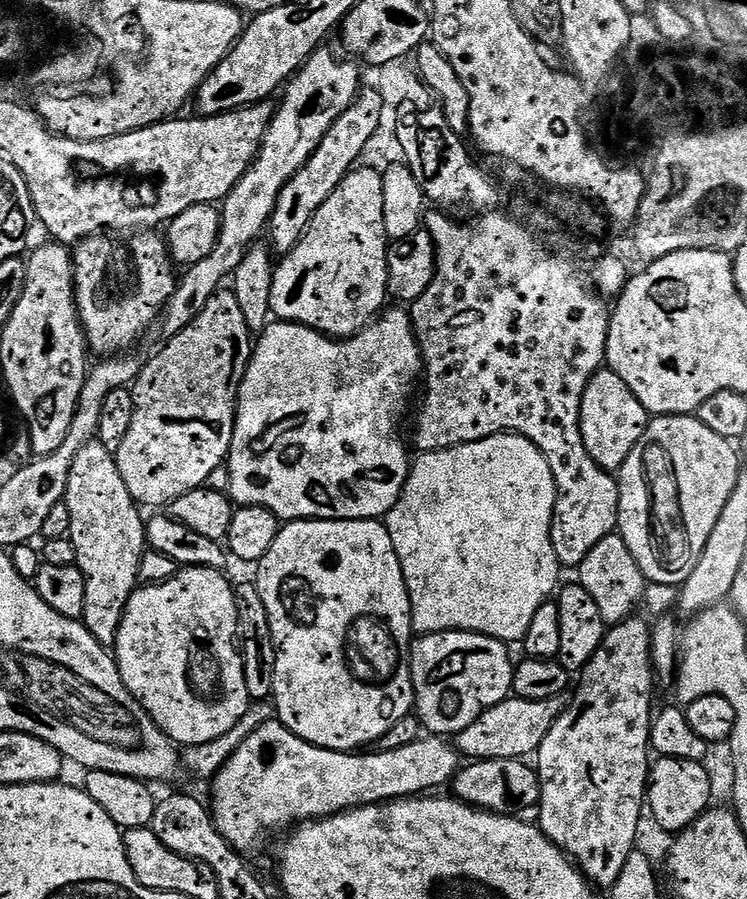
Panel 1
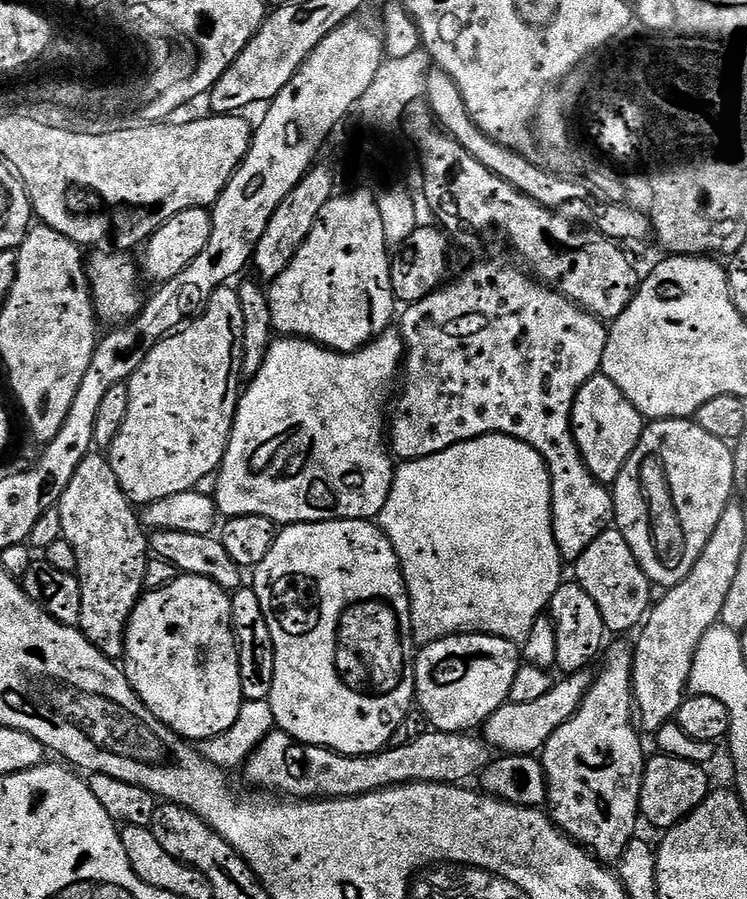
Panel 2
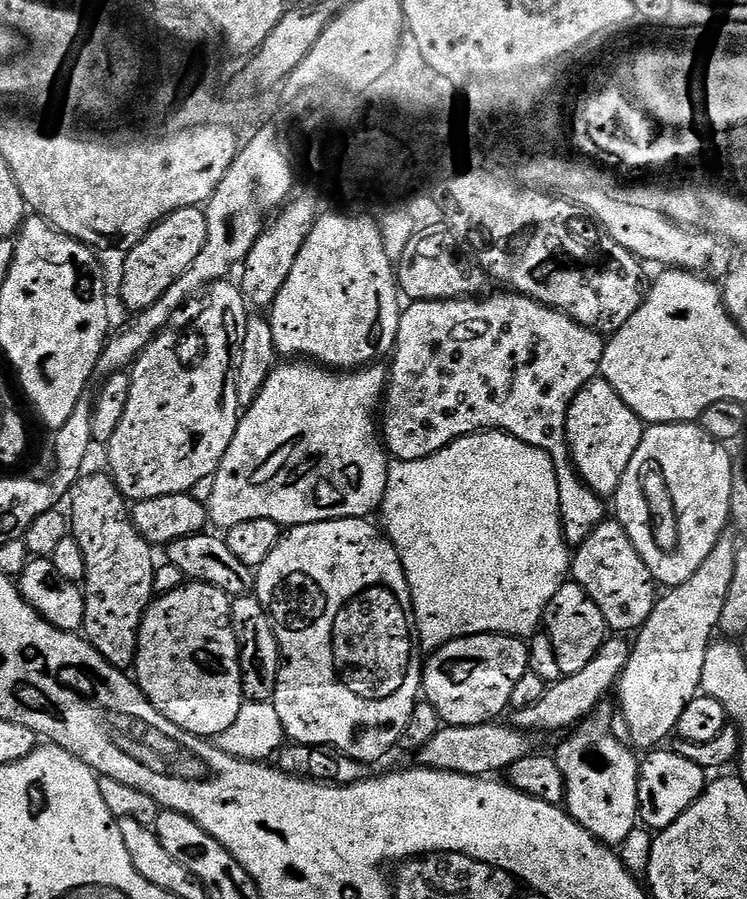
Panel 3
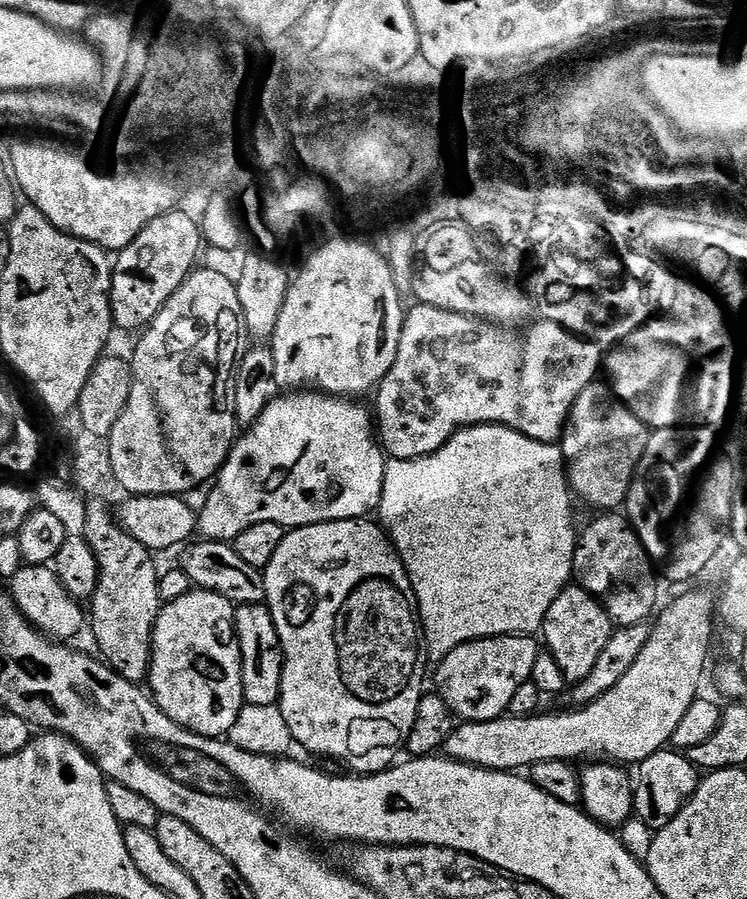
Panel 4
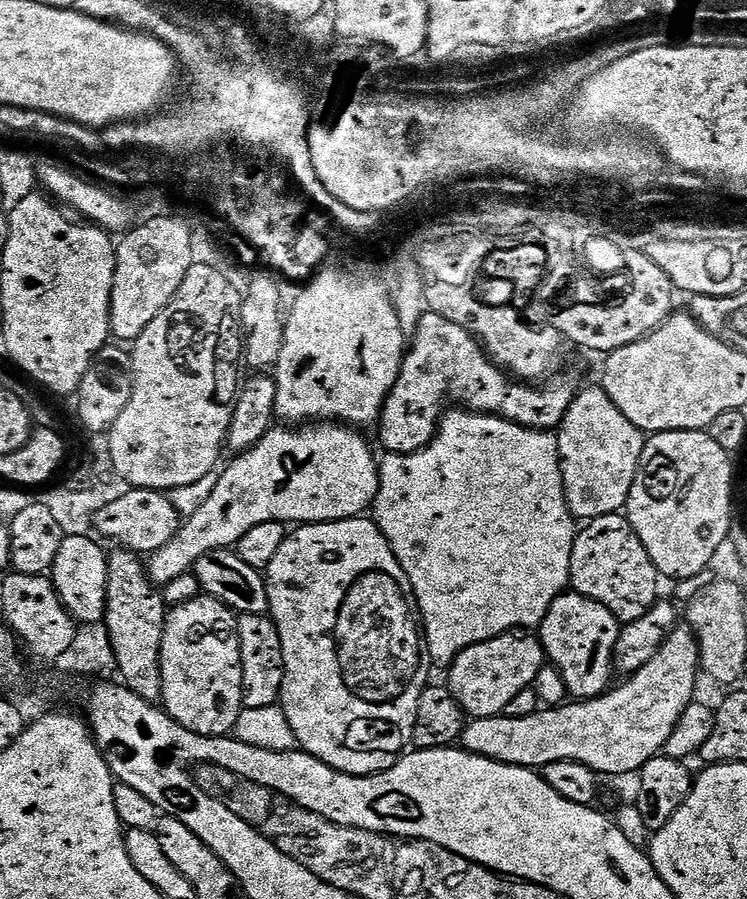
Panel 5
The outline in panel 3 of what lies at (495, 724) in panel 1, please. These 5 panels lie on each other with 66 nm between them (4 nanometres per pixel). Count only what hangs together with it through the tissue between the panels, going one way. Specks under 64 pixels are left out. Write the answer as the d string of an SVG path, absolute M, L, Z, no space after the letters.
M609 638L605 640L604 645L598 650L598 654L590 662L586 662L586 666L582 666L582 670L578 670L578 674L570 674L569 676L561 676L555 684L547 685L544 689L544 696L538 698L538 702L534 702L534 706L526 706L525 708L517 708L511 713L511 723L520 731L529 734L537 734L536 732L558 732L562 728L564 730L572 730L581 722L589 719L597 711L596 708L604 700L604 695L608 691L617 687L620 675L624 672L624 667L628 661L628 653L630 644L624 638Z

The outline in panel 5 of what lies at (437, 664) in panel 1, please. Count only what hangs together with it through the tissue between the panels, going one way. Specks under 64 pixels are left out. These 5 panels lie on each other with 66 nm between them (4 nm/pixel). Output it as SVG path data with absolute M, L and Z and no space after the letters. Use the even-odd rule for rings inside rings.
M505 634L486 642L478 642L462 654L447 669L446 686L469 717L490 718L504 713L506 706L522 690L533 687L538 670L545 667L544 647L532 634ZM524 636L524 637L520 637Z

